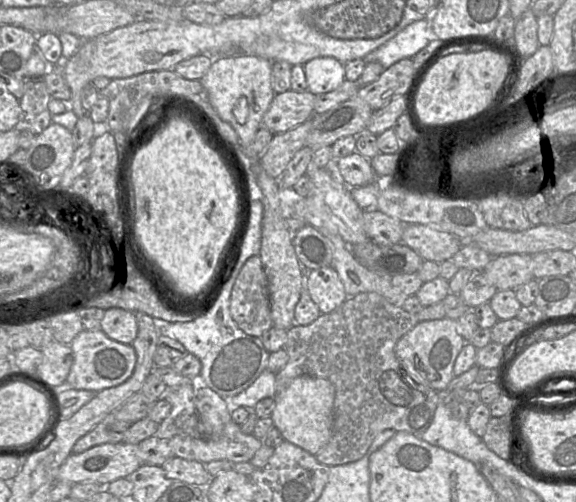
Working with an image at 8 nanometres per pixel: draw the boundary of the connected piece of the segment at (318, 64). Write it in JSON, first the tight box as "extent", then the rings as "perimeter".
{"extent":[303,57,345,96],"perimeter":[[[320,57],[308,61],[303,66],[307,90],[317,96],[337,89],[345,81],[344,65],[332,57]]]}

